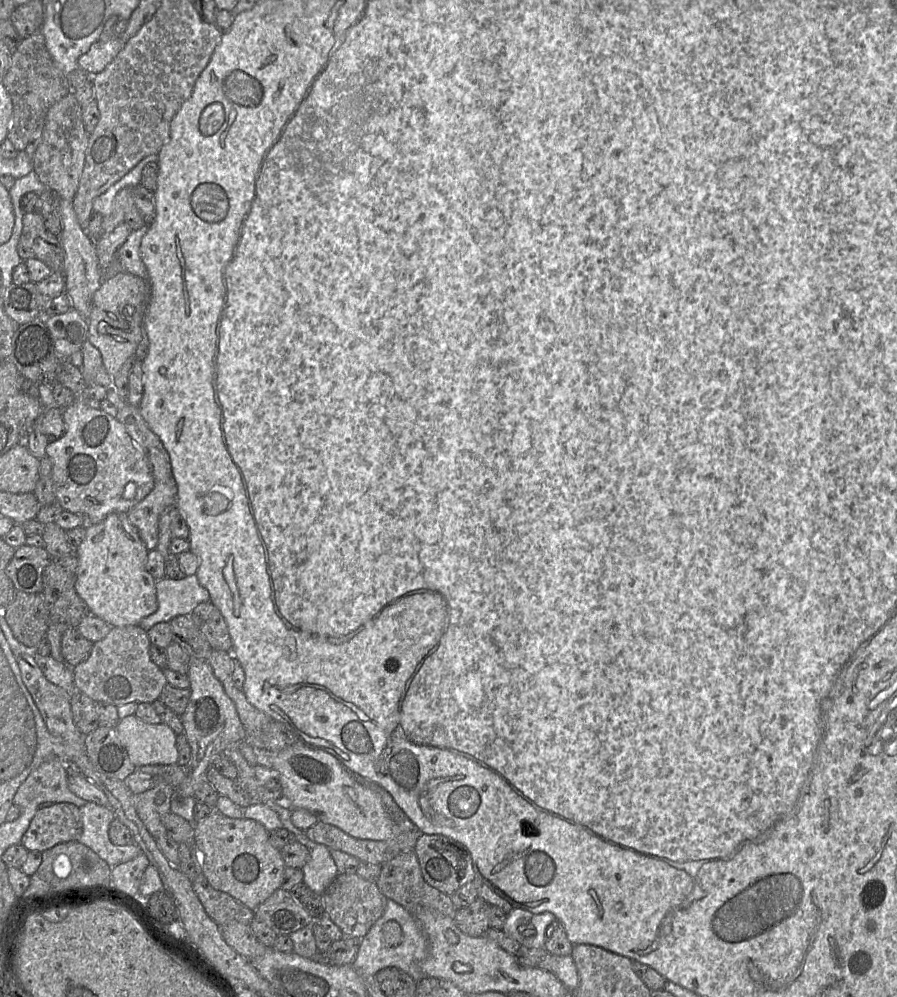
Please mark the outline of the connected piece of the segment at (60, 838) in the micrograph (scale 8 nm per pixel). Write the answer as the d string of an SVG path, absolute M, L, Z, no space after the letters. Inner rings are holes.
M43 803L20 844L28 851L42 853L55 845L77 841L81 833L79 807L71 803Z

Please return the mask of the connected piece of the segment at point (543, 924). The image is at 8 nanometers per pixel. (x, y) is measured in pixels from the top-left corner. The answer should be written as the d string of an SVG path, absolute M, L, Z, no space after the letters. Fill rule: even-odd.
M521 908L507 913L502 931L528 948L544 948L547 927L557 921L551 912L534 914Z

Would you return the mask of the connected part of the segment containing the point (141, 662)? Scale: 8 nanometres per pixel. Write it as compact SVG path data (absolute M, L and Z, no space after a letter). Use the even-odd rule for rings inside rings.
M137 626L113 627L107 636L93 643L90 656L73 668L74 688L94 702L116 707L129 703L153 703L168 683L164 672L150 657L147 631Z

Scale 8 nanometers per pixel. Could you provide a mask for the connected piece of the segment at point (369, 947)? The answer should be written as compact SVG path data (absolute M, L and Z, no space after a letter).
M388 899L383 915L359 940L359 950L352 966L360 977L375 976L384 968L395 967L419 981L426 977L421 971L420 964L426 958L427 950L426 936L414 914L397 902Z

